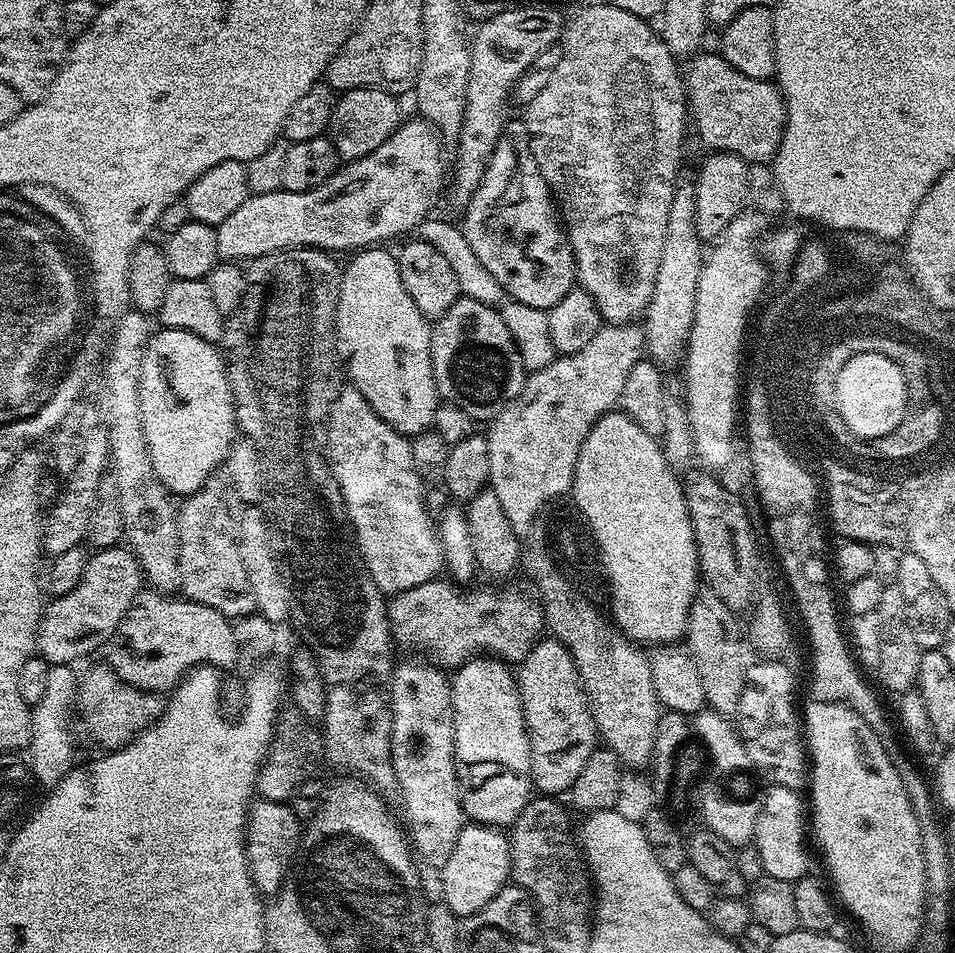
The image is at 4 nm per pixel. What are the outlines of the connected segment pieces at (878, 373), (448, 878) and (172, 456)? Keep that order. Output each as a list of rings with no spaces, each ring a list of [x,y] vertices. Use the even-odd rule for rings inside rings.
[[[858,353],[842,366],[837,376],[836,404],[842,418],[856,429],[861,442],[875,442],[889,436],[898,422],[902,422],[908,405],[906,378],[902,378],[902,370],[890,358]]]
[[[468,822],[458,834],[458,842],[454,842],[454,854],[446,858],[442,869],[446,886],[446,906],[454,910],[457,918],[472,916],[478,910],[482,910],[482,906],[486,906],[486,902],[490,902],[490,898],[498,895],[509,883],[512,875],[512,845],[509,837],[505,833],[503,836],[500,832],[503,831],[491,824]]]
[[[164,328],[160,333],[157,331],[144,352],[140,406],[142,430],[146,430],[146,446],[150,450],[150,462],[154,462],[154,474],[158,474],[169,493],[180,498],[192,495],[221,467],[238,428],[236,407],[232,404],[232,391],[221,353],[186,330]]]

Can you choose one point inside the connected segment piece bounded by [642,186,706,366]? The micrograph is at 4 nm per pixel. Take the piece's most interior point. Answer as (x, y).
(667, 323)

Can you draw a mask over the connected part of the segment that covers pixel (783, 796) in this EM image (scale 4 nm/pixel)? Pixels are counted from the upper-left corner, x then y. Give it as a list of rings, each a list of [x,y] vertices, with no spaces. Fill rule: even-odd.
[[[771,785],[767,789],[769,792],[765,794],[764,800],[759,801],[760,813],[758,814],[758,826],[756,827],[756,838],[754,847],[758,850],[758,855],[762,857],[762,866],[764,867],[765,876],[773,876],[774,878],[782,878],[783,880],[791,880],[793,882],[801,880],[803,876],[809,875],[810,868],[808,868],[808,848],[804,845],[804,808],[806,812],[806,804],[800,801],[801,793],[794,788],[787,788],[786,786]]]

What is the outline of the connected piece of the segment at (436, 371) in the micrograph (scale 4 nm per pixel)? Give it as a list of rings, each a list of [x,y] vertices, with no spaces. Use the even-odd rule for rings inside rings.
[[[460,295],[431,325],[430,358],[432,359],[432,377],[436,383],[436,391],[441,401],[458,406],[458,410],[466,410],[473,421],[491,421],[522,390],[526,379],[526,369],[518,354],[518,346],[506,326],[503,315],[495,307],[484,305]]]

